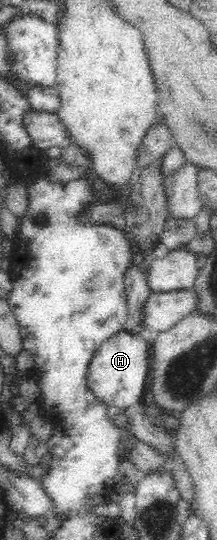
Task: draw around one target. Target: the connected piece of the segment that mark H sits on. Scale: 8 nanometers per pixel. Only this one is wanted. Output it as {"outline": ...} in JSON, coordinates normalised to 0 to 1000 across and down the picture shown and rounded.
{"outline":[[[571,607],[498,626],[438,650],[419,665],[396,706],[433,731],[493,754],[585,759],[608,748],[659,748],[691,693],[691,644],[668,628]]]}

